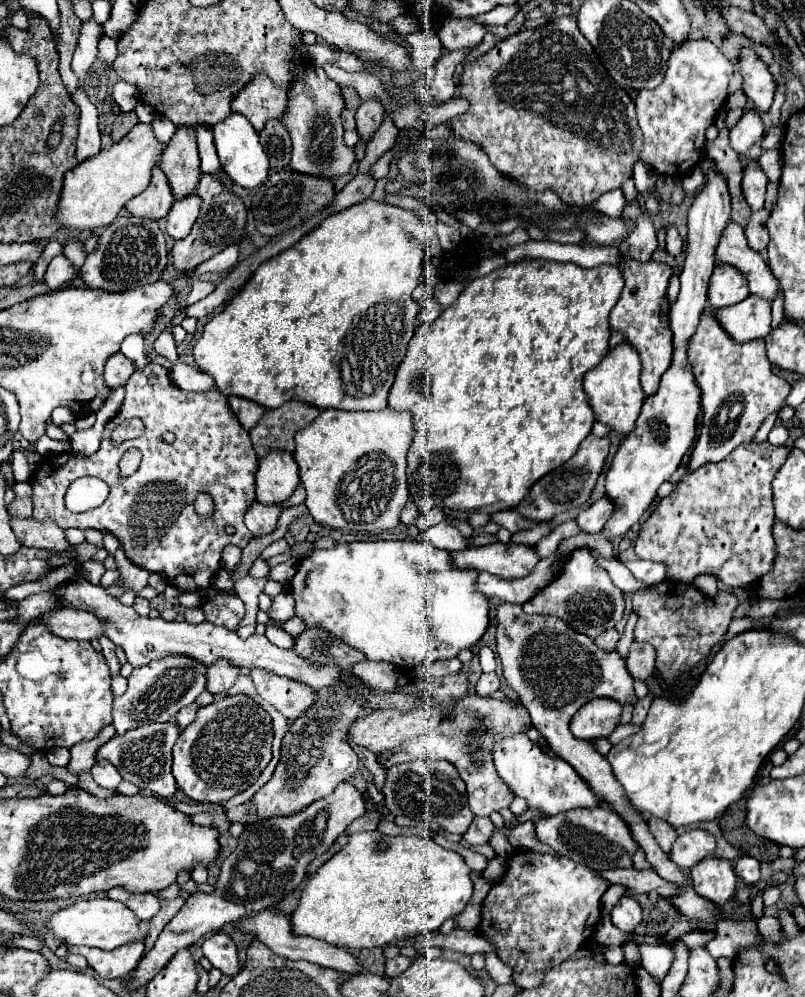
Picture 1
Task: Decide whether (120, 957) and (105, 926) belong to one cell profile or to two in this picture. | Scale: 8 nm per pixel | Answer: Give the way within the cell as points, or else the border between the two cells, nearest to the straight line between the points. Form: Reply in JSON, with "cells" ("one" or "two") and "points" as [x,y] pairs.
{"cells":"two","points":[[67,945],[72,945],[75,947],[96,947],[108,951],[114,950],[114,948],[122,947],[124,944],[132,943],[134,940],[145,941]]}

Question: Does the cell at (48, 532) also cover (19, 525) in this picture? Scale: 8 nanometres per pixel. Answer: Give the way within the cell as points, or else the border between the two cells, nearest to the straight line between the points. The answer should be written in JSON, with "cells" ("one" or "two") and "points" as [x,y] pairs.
{"cells":"one","points":[[34,525]]}

